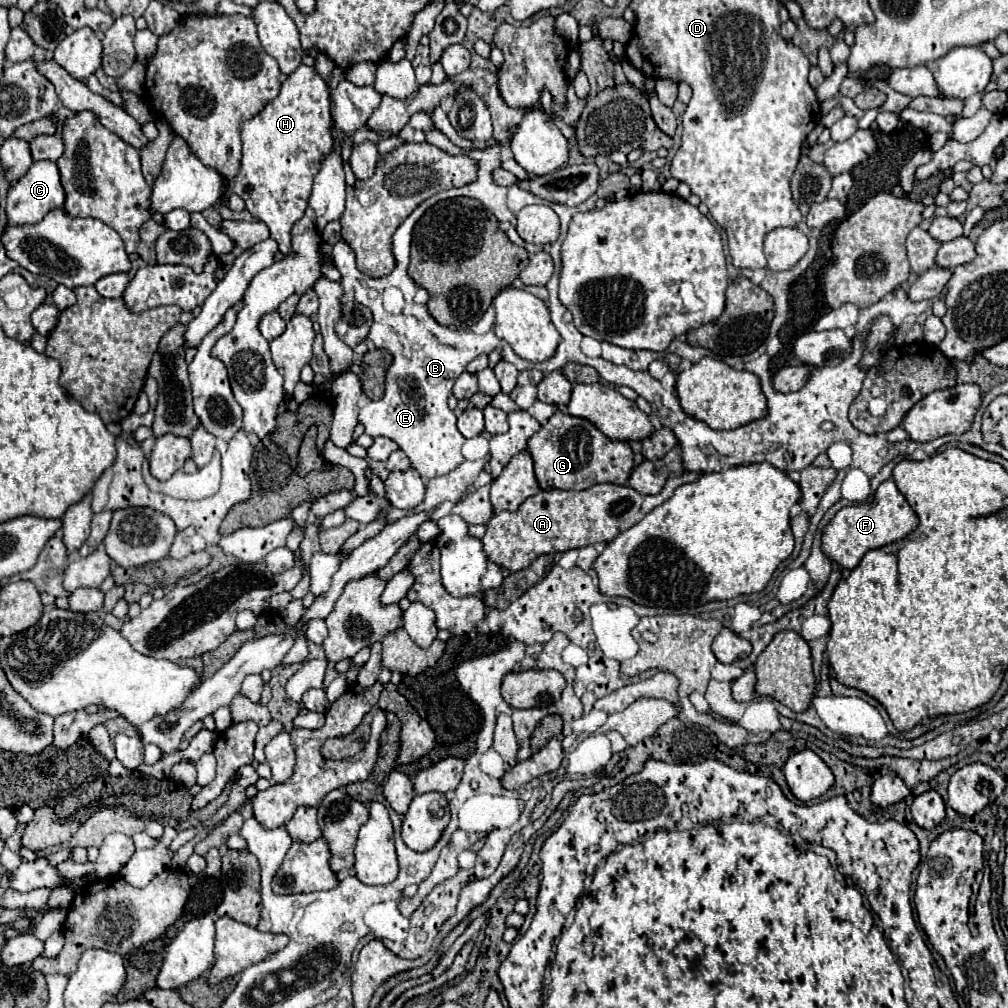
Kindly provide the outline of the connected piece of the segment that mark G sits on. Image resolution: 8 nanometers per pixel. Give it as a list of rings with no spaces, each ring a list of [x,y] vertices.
[[[564,412],[554,416],[528,440],[528,452],[534,460],[534,474],[544,490],[586,490],[594,484],[626,484],[634,470],[634,454],[628,442],[606,438],[590,420]]]

